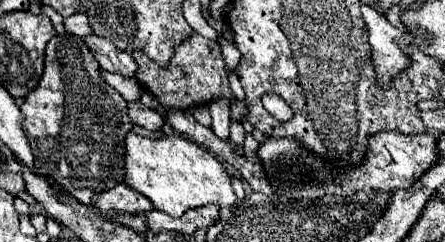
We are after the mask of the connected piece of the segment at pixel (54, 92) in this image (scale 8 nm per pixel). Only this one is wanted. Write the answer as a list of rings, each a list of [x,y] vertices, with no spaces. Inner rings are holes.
[[[64,33],[54,35],[46,45],[44,73],[38,87],[24,99],[24,133],[30,141],[34,165],[40,175],[54,179],[62,189],[66,189],[80,203],[92,205],[96,195],[120,185],[124,181],[124,159],[126,159],[126,143],[124,137],[132,131],[132,121],[128,119],[128,101],[110,87],[102,75],[100,65],[96,63],[90,47],[82,37]]]

